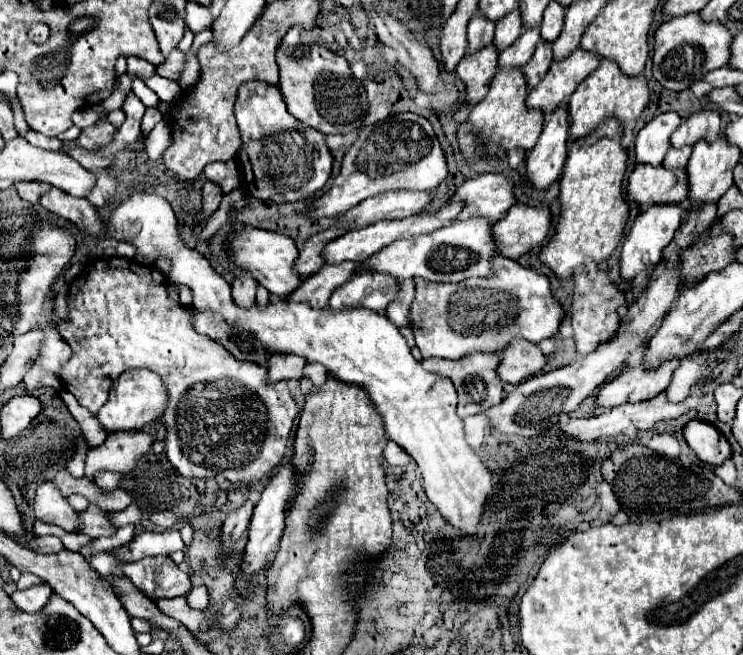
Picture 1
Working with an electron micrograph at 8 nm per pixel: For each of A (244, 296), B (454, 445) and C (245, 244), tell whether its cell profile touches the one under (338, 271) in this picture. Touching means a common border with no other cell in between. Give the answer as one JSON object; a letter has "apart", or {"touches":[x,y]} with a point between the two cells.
{"A":"apart","B":{"touches":[308,303]},"C":{"touches":[296,288]}}

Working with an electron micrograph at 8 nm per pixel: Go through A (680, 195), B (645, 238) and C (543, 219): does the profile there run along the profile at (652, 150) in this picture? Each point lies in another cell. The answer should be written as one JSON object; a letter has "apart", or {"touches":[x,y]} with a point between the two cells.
{"A":{"touches":[649,163]},"B":"apart","C":"apart"}

